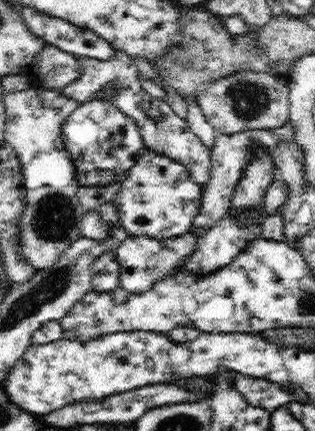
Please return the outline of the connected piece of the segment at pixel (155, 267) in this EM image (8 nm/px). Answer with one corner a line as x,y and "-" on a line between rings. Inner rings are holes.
194,233
174,237
171,240
158,241
150,237
130,237
115,250
114,256
120,265
119,287
132,293
139,294
148,291
158,281
174,274
176,269
182,269
191,260
191,253
196,251
199,237

